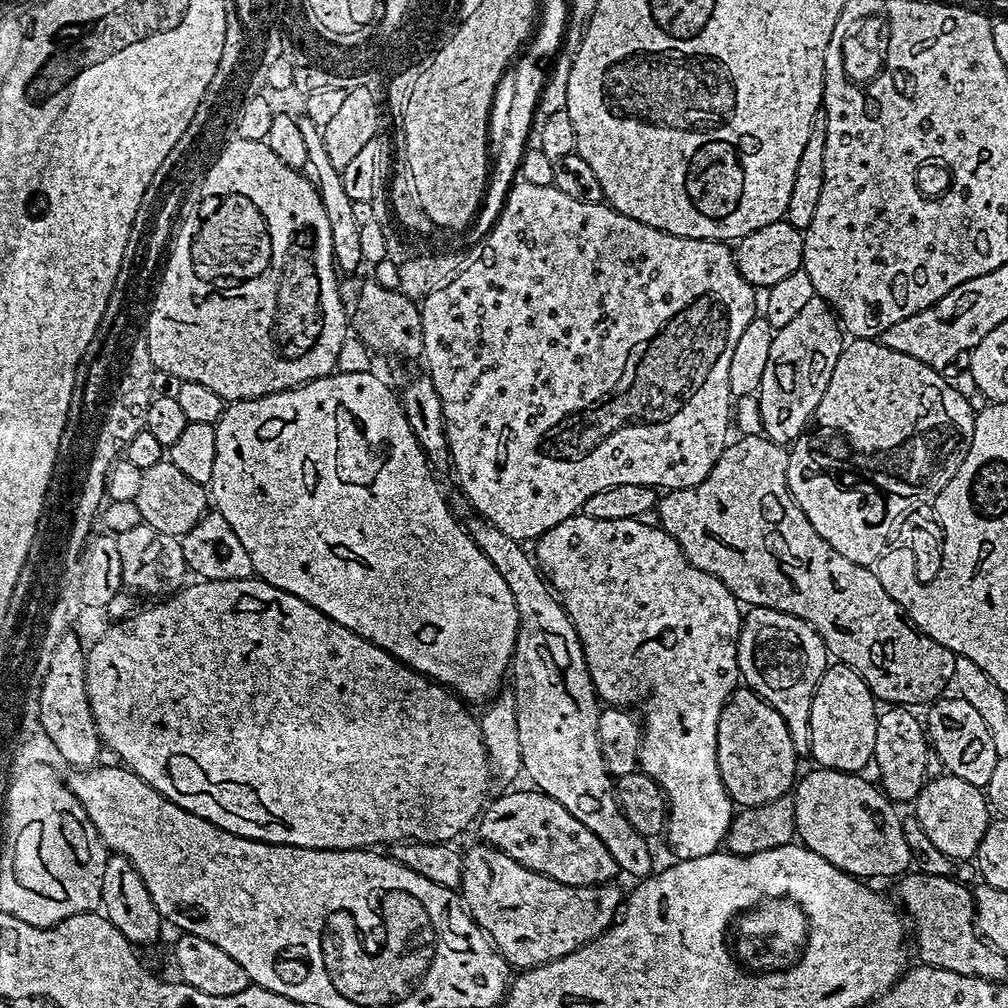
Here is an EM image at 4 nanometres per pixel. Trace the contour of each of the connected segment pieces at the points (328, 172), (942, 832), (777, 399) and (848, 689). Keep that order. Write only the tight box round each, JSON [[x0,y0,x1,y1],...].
[[299,120,363,275],[914,774,990,861],[758,295,845,445],[808,662,878,773]]

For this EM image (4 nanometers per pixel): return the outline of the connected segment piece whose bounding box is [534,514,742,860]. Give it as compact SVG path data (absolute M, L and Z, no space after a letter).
M582 514L571 516L558 522L558 526L554 526L536 537L534 563L550 585L561 607L564 608L564 613L572 620L576 639L580 641L580 648L584 652L584 662L588 667L588 674L592 679L592 686L597 697L605 705L625 710L631 709L633 707L631 704L644 704L638 768L639 771L646 773L664 792L664 799L668 805L666 837L668 836L668 844L672 847L673 857L676 860L689 860L690 858L702 858L711 852L721 851L722 845L727 841L728 828L732 824L734 815L733 802L728 797L728 791L724 789L724 783L718 770L716 731L718 730L718 718L722 714L724 704L738 688L736 636L740 633L742 612L739 612L741 609L738 607L736 597L730 590L726 590L726 586L721 580L698 570L693 564L689 564L687 558L680 552L680 547L674 542L674 538L670 538L670 534L666 534L663 528L655 523L652 523L653 525L644 523L648 522L640 518L602 522L598 518L586 518Z

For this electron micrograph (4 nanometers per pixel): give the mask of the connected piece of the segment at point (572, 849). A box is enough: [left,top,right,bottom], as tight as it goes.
[478,792,618,886]

